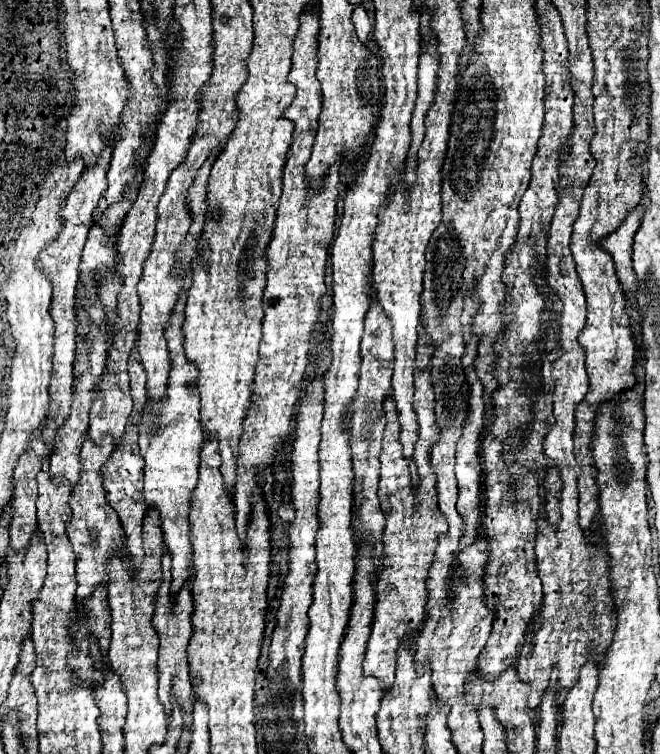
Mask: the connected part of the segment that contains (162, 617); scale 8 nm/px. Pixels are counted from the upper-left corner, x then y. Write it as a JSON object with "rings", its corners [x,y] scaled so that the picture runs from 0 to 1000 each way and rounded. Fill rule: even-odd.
{"rings":[[[248,729],[248,743],[245,743],[245,775],[242,782],[236,788],[236,812],[230,820],[230,830],[236,833],[239,844],[242,844],[242,870],[239,870],[239,899],[242,899],[242,910],[239,910],[239,920],[242,920],[242,931],[248,934],[255,950],[258,950],[258,920],[267,918],[273,926],[273,934],[279,934],[279,942],[288,944],[288,918],[291,918],[291,899],[288,899],[288,883],[285,883],[285,849],[291,844],[291,785],[288,777],[279,777],[267,790],[261,790],[258,785],[258,737],[255,729]]]}

